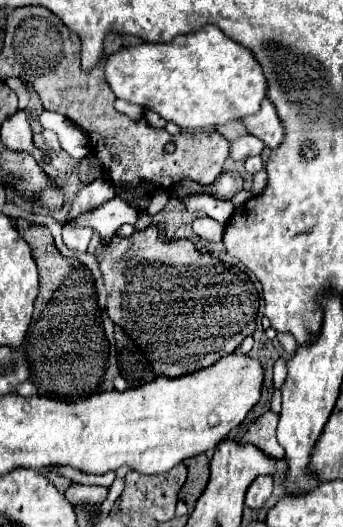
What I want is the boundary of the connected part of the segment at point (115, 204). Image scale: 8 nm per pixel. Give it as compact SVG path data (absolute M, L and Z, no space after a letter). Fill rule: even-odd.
M114 198L114 200L108 200L106 204L102 204L100 210L96 210L96 212L90 212L90 214L86 212L86 214L70 218L70 224L96 228L100 239L106 244L120 226L134 224L136 220L138 220L138 212L132 206L128 206L126 202L122 202L120 198Z

